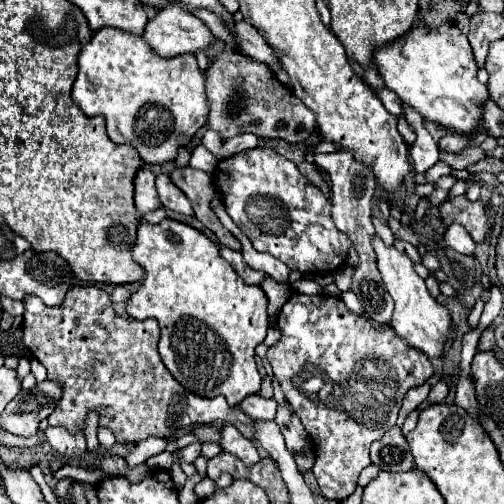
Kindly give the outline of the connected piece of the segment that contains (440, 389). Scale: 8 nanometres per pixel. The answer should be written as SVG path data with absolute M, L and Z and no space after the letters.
M438 382L436 386L432 386L432 390L430 390L430 394L428 394L428 402L430 402L430 404L440 404L440 402L446 400L446 396L448 396L448 386L446 386L446 382Z

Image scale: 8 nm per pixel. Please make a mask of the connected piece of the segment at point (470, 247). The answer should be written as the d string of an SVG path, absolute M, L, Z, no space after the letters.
M450 224L444 232L442 242L460 254L474 254L474 240L462 224Z

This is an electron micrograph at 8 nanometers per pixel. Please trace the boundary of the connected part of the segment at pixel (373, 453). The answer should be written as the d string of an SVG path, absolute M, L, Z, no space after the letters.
M400 426L384 432L384 436L370 446L370 458L372 464L388 472L408 472L414 468L414 458Z

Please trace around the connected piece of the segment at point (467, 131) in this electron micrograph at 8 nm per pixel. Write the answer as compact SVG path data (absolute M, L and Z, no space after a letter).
M444 24L444 28L430 32L424 26L414 26L400 40L378 48L374 62L386 88L394 90L398 98L420 112L424 120L464 136L476 136L484 130L482 114L490 94L476 78L478 66L474 52L456 24Z

